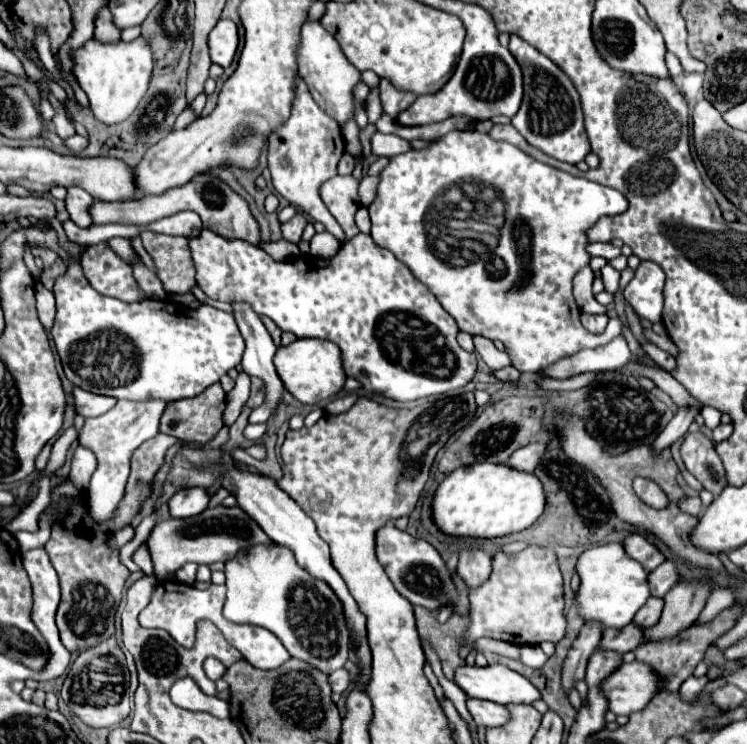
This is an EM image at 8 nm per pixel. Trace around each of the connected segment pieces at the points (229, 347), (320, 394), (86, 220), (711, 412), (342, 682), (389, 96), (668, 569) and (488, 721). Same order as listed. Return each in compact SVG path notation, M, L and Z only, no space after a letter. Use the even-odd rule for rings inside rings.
M66 242L60 244L60 248L68 254L70 262L66 272L54 280L56 320L52 338L64 374L74 386L118 400L162 398L172 402L198 396L230 368L240 364L244 338L232 314L204 304L198 306L198 310L188 310L172 300L146 298L140 302L122 302L104 296L90 286L82 272L82 254L88 246ZM84 358L96 358L96 374L104 374L104 384L92 384L92 378L80 378L86 368L82 364ZM80 380L88 384L80 384Z
M298 338L288 346L280 346L274 356L274 366L284 382L284 388L302 404L318 404L330 396L336 396L346 380L338 346L318 338Z
M68 188L66 196L66 210L70 212L70 220L76 226L90 226L92 218L88 214L88 206L94 202L94 198L82 190L82 188Z
M704 406L700 414L702 414L702 418L704 418L704 424L706 424L710 430L714 430L714 428L720 424L720 412L718 412L718 410Z
M342 668L342 670L336 670L336 672L332 672L332 674L328 676L328 682L330 682L330 688L332 688L334 692L342 694L342 692L348 688L348 684L350 684L350 678L348 678L348 672Z
M380 80L378 88L380 88L382 112L394 120L398 118L400 112L404 112L416 100L416 96L412 96L412 94L400 94L400 90L396 90L390 82L384 82L384 80Z
M672 560L662 562L656 570L652 570L648 574L648 586L650 586L650 594L656 598L664 598L664 594L678 582L678 572Z
M468 698L466 708L472 714L476 726L490 728L490 726L502 726L504 722L508 722L508 710L496 702Z

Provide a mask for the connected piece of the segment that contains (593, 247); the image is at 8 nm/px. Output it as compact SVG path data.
M589 243L586 247L588 253L591 256L602 256L606 258L607 261L610 261L619 255L621 255L621 249L612 245L611 243Z

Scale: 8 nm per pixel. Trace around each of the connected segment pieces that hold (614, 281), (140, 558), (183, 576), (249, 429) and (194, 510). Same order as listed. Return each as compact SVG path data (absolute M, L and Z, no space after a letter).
M606 264L606 266L602 268L602 280L604 280L604 290L606 290L606 292L614 294L614 292L618 290L618 278L620 278L620 272L614 270L612 266Z
M138 546L132 560L136 560L136 564L146 570L146 574L152 574L152 560L150 560L150 554L148 554L148 548L146 546Z
M186 564L182 566L178 572L176 572L176 578L184 584L194 584L194 576L196 576L196 570L198 570L198 564Z
M248 424L244 430L244 435L250 440L259 440L267 430L267 424Z
M184 488L178 490L168 506L170 506L170 516L172 518L192 518L198 516L200 512L204 512L208 508L208 494L206 488Z

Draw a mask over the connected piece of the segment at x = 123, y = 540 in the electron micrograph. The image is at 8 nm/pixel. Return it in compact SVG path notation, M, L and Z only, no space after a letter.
M126 526L126 528L122 528L122 530L118 530L118 532L114 534L112 544L114 544L114 546L124 546L124 544L128 544L132 538L134 538L134 528L132 528L132 526Z

